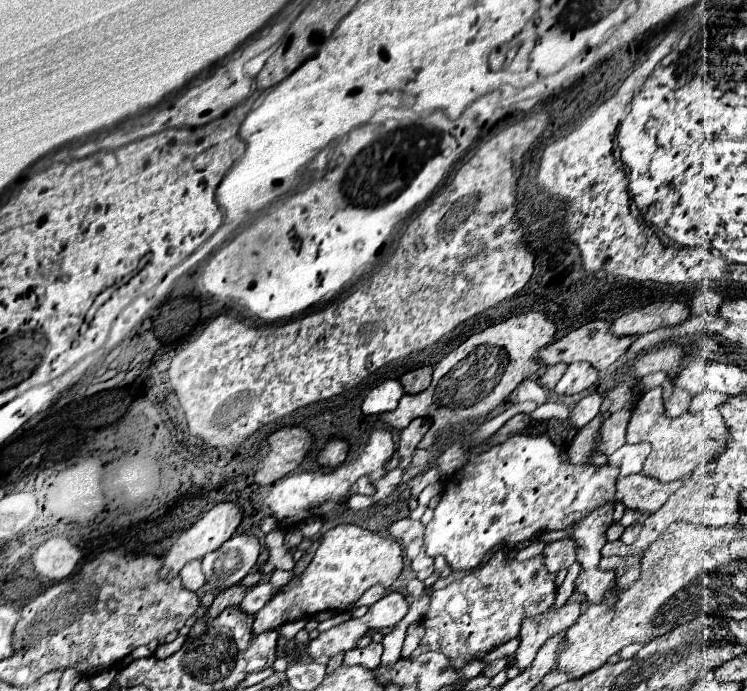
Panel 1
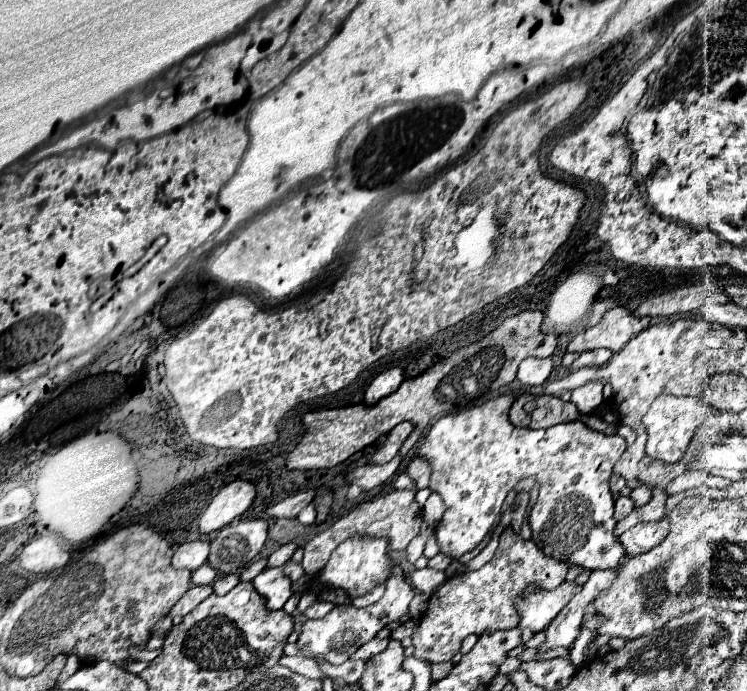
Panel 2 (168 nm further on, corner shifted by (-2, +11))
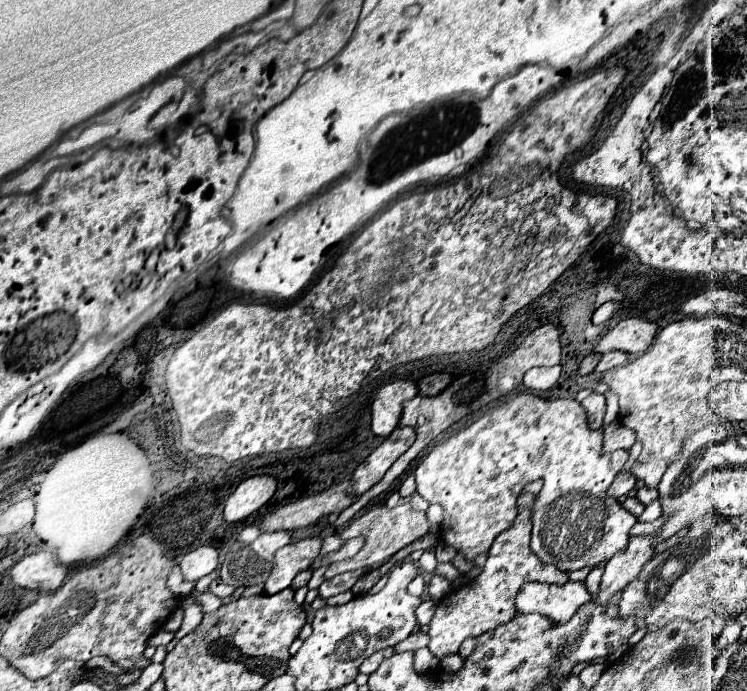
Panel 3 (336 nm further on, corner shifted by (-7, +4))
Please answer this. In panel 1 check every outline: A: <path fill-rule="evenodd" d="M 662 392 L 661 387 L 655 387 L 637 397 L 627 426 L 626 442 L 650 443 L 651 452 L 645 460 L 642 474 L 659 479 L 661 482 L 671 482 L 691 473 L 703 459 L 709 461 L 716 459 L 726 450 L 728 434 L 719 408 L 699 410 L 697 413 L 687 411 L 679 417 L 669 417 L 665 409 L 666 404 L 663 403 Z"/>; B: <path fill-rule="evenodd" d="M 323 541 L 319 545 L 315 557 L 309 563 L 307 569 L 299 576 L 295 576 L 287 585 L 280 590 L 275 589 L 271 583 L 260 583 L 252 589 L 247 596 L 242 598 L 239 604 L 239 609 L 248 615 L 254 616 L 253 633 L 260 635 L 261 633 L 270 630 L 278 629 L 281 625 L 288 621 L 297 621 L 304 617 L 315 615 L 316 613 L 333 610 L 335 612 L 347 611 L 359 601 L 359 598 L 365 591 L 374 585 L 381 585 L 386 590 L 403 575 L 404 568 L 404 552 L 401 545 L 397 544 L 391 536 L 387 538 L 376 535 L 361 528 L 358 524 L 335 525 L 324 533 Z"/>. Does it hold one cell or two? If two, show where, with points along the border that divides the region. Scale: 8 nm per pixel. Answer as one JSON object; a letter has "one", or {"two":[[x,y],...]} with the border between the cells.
{"A":"one","B":{"two":[[278,590],[266,603],[253,615]]}}

